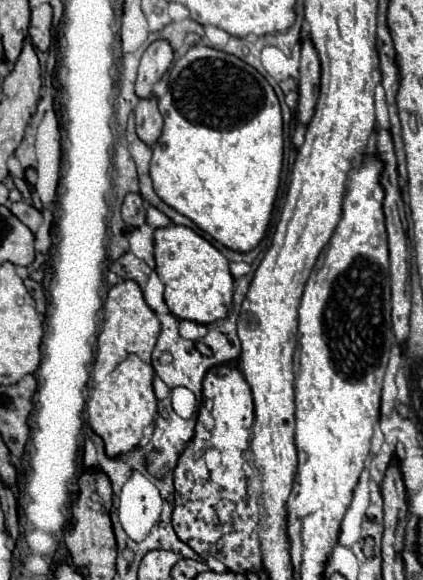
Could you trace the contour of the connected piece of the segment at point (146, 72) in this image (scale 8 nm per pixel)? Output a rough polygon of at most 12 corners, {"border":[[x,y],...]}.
{"border":[[167,39],[143,53],[135,93],[153,95],[153,85],[169,69],[173,49]]}

